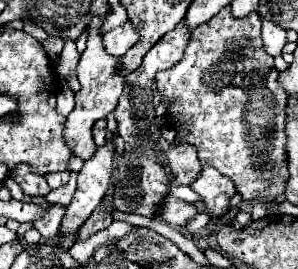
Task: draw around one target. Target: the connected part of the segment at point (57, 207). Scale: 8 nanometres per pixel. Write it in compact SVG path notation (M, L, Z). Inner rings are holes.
M51 204L51 208L45 212L43 218L39 218L33 224L33 228L37 228L43 238L53 238L59 232L63 214L65 214L65 206L63 204Z

